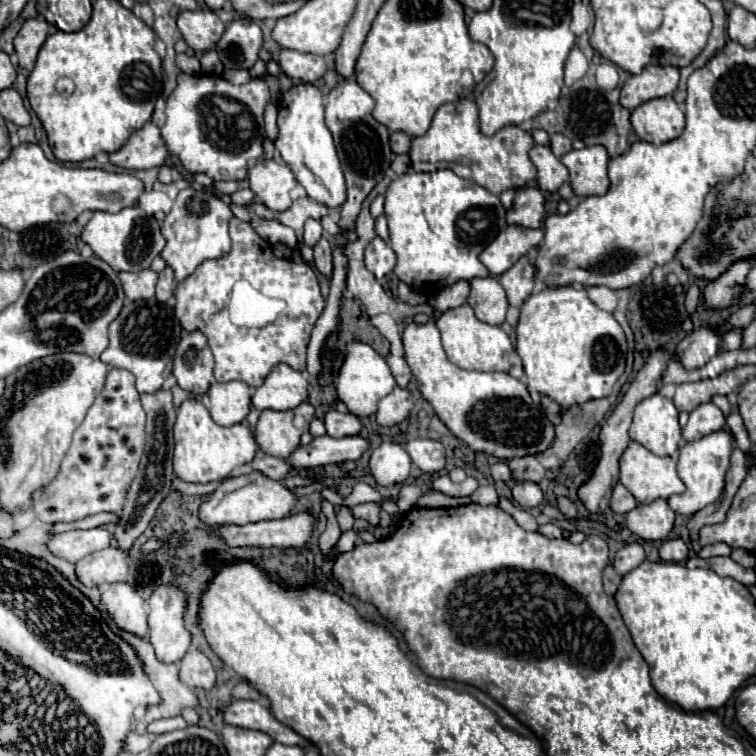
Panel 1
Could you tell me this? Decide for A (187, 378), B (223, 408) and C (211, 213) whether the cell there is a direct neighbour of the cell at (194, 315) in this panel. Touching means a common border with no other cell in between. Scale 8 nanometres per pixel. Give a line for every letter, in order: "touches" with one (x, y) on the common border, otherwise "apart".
A: touches (209, 347)
B: touches (235, 379)
C: touches (213, 258)

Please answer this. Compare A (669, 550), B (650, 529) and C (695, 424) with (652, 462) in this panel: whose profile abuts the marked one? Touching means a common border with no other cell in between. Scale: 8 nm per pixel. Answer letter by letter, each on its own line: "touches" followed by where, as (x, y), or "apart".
A: apart
B: touches (652, 501)
C: apart

